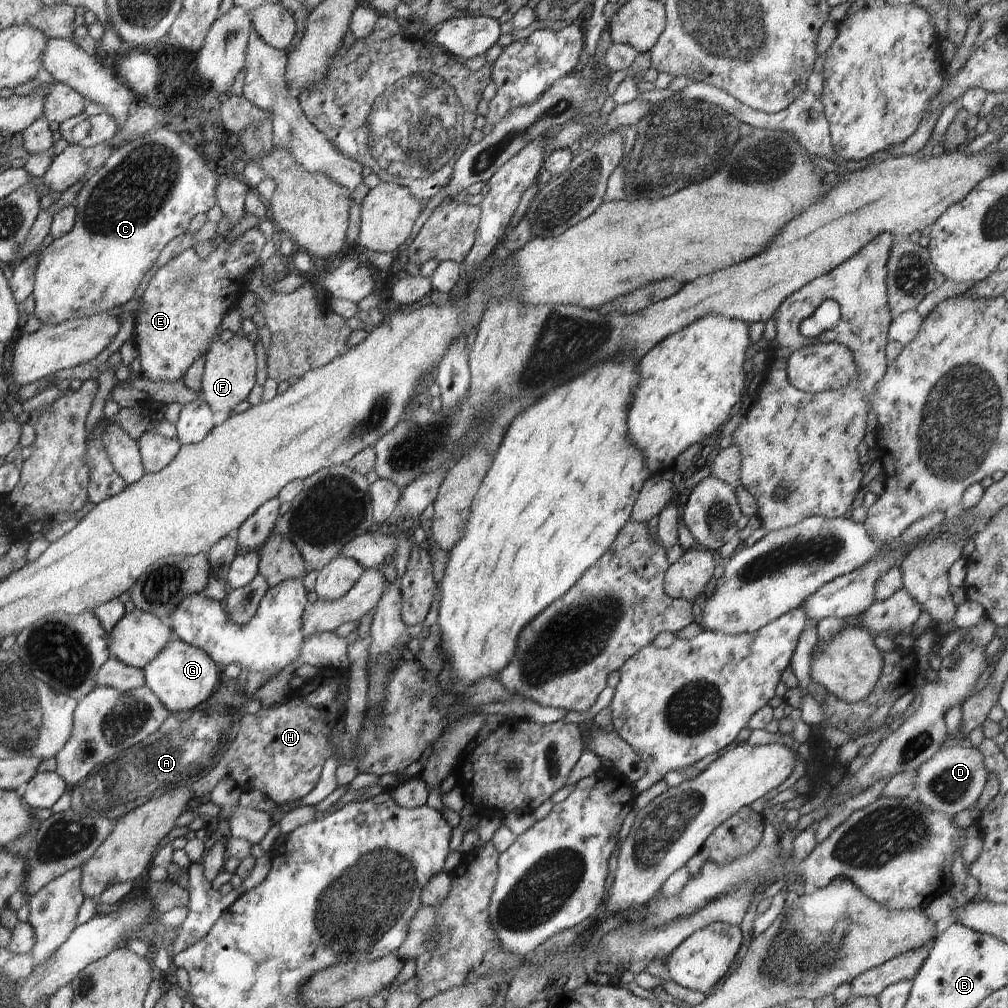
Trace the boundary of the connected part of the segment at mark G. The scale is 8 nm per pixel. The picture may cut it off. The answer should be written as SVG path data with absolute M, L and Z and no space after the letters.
M176 636L142 670L145 674L145 686L171 714L190 710L204 702L218 688L223 678L220 666L208 654L182 642Z

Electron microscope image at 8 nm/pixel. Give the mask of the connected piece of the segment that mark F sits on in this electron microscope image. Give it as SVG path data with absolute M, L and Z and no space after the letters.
M243 332L220 336L207 350L205 365L201 366L201 397L215 413L230 412L242 400L246 400L250 390L256 384L255 344Z

